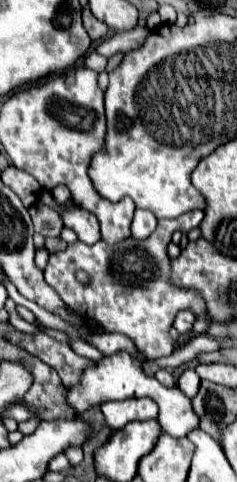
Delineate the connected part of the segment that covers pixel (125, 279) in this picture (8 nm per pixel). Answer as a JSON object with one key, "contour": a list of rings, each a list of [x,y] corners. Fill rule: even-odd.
{"contour":[[[191,210],[175,220],[159,220],[155,232],[145,240],[127,238],[115,246],[103,244],[103,240],[93,246],[77,242],[73,246],[67,246],[63,252],[49,254],[43,276],[75,314],[101,324],[105,332],[119,332],[129,336],[131,340],[135,340],[135,344],[139,344],[139,350],[147,360],[169,356],[175,350],[169,338],[175,314],[179,310],[191,310],[195,316],[201,316],[205,312],[205,302],[199,292],[175,288],[169,284],[171,268],[167,244],[171,242],[171,234],[175,230],[189,232],[193,228],[191,222],[201,220],[203,212]],[[77,270],[85,270],[91,276],[91,282],[87,286],[75,282]]]}

